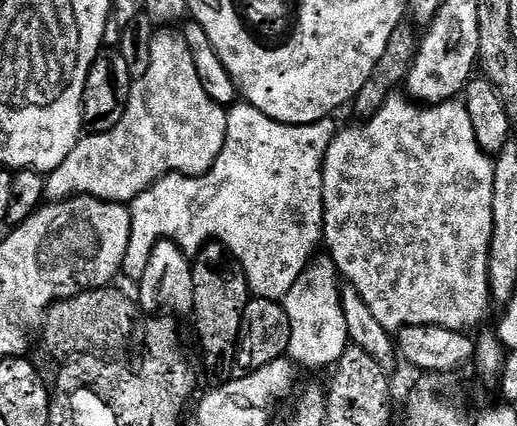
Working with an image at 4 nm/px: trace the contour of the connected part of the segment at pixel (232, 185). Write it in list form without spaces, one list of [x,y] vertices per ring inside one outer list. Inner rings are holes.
[[[239,102],[234,105],[227,113],[227,137],[225,146],[217,158],[217,162],[210,168],[206,176],[188,178],[178,174],[172,174],[159,181],[150,190],[143,195],[130,201],[131,209],[131,241],[127,247],[127,259],[123,261],[123,272],[131,275],[133,281],[139,282],[142,278],[146,264],[149,262],[151,251],[159,240],[171,240],[186,254],[197,254],[201,249],[207,247],[212,242],[218,242],[238,260],[239,265],[243,267],[243,272],[247,275],[247,285],[251,287],[252,293],[256,297],[264,300],[282,301],[288,288],[298,284],[305,267],[309,261],[316,255],[315,247],[320,247],[323,238],[323,159],[331,145],[331,139],[335,137],[337,124],[334,119],[328,118],[318,120],[316,124],[293,124],[279,120],[274,120],[271,116],[266,116],[262,107],[246,102]]]

